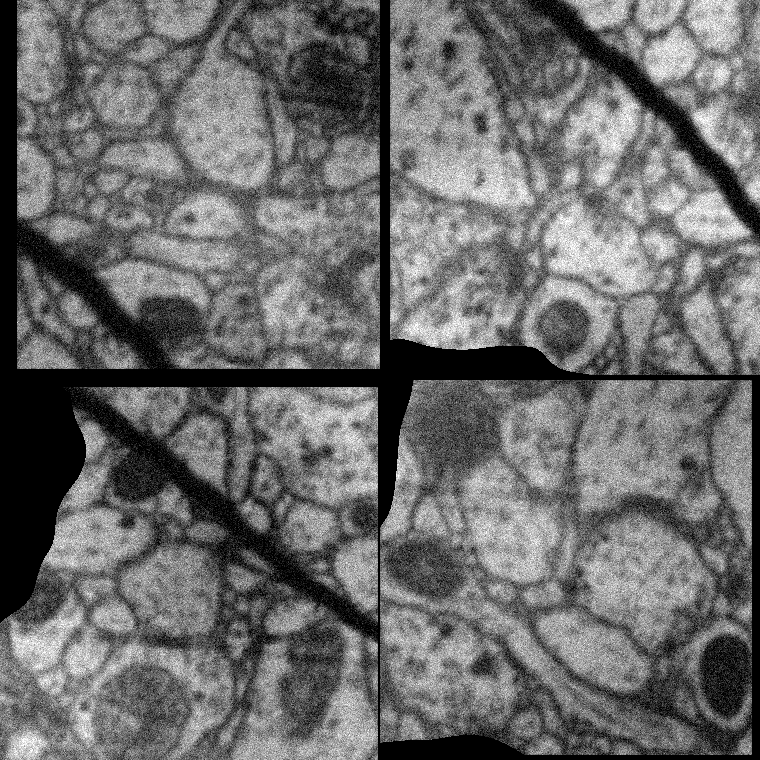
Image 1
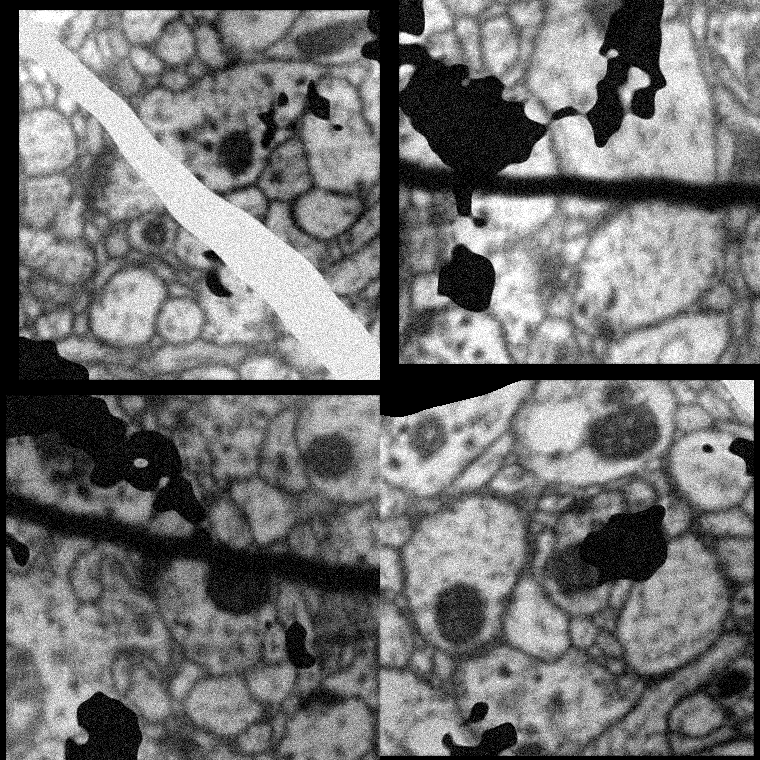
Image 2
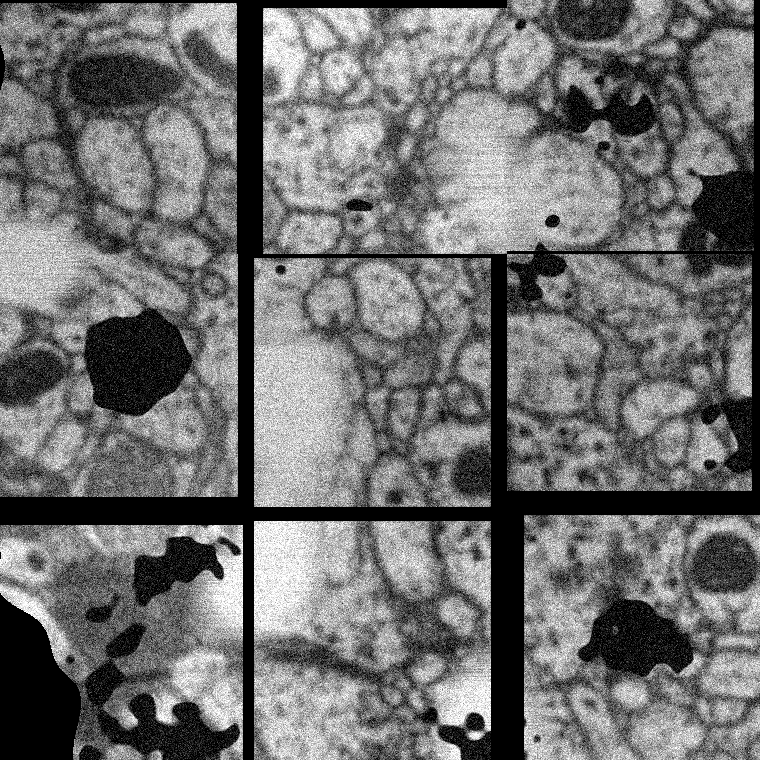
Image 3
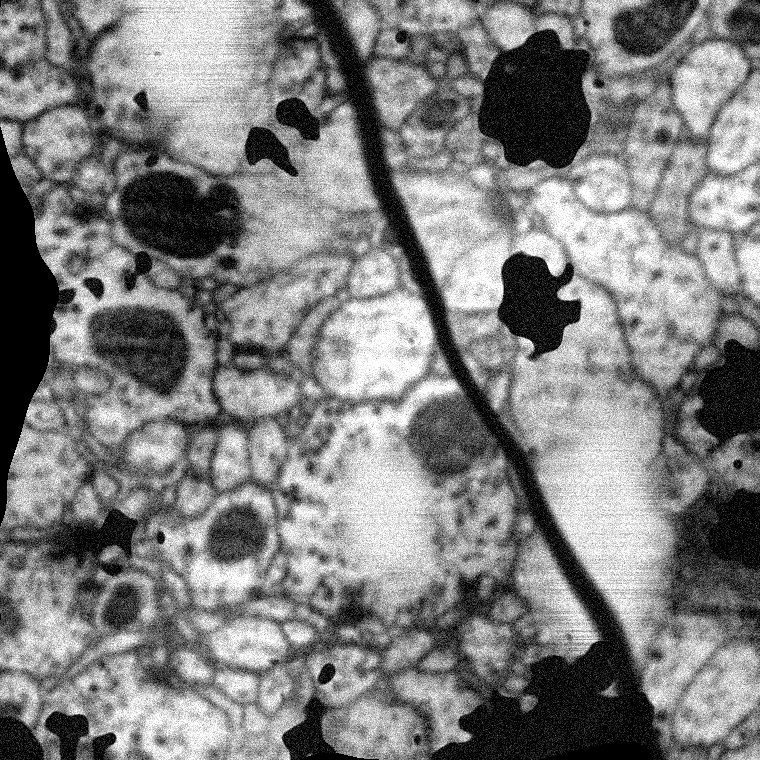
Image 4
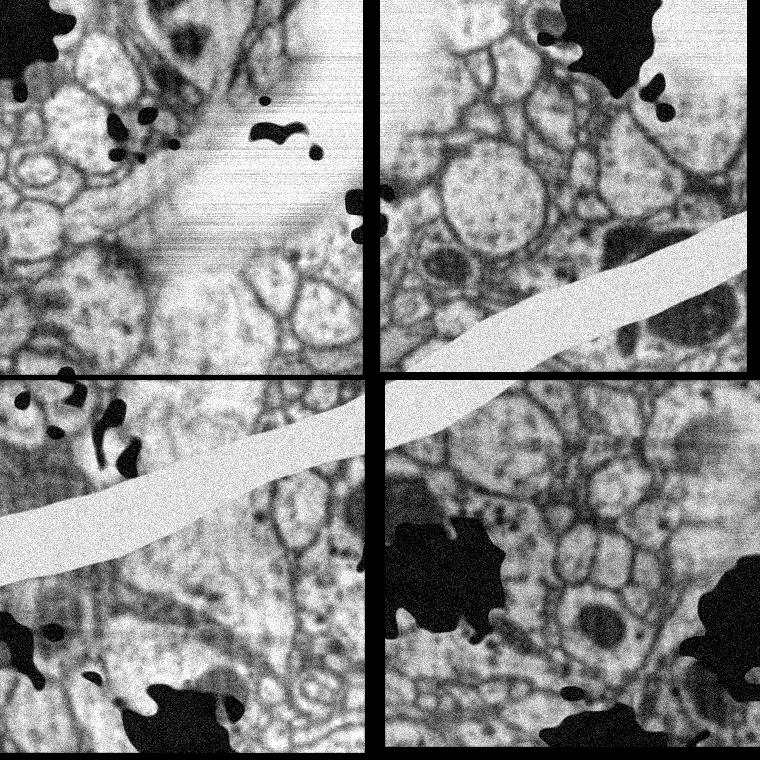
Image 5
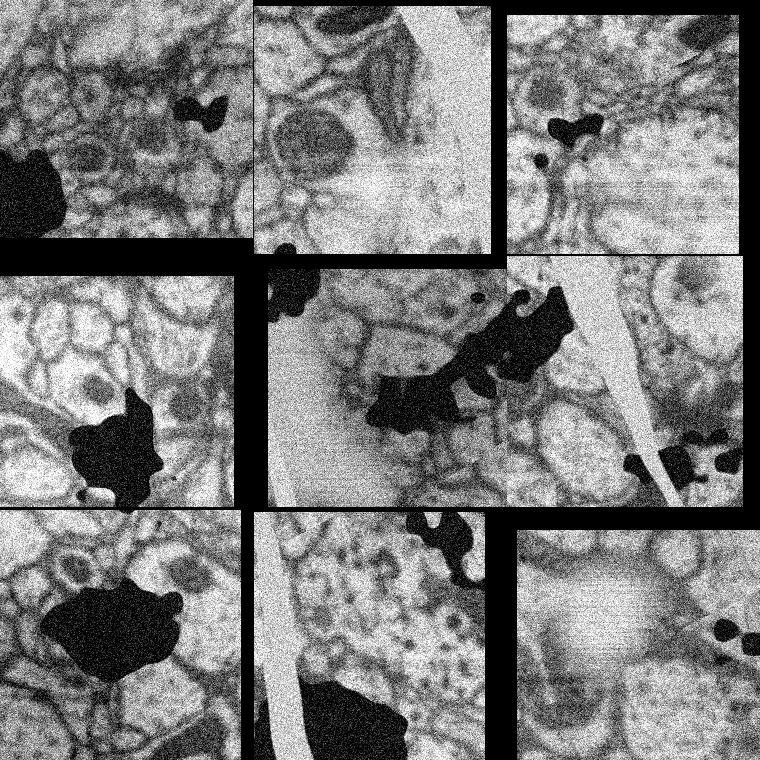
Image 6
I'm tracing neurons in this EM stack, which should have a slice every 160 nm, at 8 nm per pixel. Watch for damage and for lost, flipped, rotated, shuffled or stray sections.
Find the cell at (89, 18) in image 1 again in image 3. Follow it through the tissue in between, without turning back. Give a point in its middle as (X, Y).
(472, 120)

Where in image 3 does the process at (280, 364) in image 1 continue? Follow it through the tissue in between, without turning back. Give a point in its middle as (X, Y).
(668, 443)

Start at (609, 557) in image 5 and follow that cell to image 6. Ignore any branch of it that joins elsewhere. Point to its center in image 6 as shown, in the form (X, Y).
(90, 329)

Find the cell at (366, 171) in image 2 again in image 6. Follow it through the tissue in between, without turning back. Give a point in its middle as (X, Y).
(572, 364)

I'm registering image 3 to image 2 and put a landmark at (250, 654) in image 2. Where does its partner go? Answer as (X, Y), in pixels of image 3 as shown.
(717, 619)

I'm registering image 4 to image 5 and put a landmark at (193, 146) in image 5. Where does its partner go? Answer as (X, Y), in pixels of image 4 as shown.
(623, 152)

